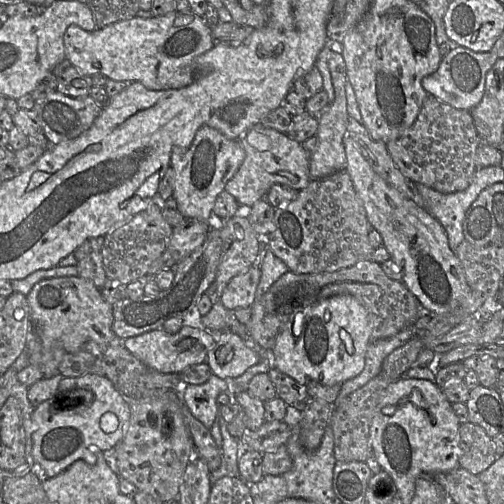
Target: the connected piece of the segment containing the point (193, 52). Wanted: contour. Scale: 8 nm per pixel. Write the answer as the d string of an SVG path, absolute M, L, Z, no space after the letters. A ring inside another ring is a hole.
M173 11L164 16L151 18L133 17L119 21L94 31L86 31L77 25L70 25L63 36L66 58L80 73L86 76L104 75L110 80L128 83L139 82L151 90L176 89L191 84L198 76L194 69L194 60L212 49L216 41L212 36L212 26L203 17L193 12ZM178 15L188 15L188 23L176 26L174 20Z

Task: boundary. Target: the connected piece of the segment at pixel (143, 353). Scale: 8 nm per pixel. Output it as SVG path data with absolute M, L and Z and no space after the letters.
M184 325L175 334L159 329L126 338L123 342L126 349L150 369L179 374L192 365L206 362L208 352L215 344L215 334L205 328Z

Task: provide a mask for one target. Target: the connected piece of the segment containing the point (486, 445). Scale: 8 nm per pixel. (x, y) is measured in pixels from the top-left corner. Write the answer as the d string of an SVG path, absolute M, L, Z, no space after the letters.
M466 422L459 427L459 467L478 476L497 459L492 439L479 425Z

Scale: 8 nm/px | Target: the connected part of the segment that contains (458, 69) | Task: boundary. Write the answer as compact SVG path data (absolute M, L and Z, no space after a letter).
M458 46L442 57L434 73L422 79L422 86L428 95L433 95L453 108L471 111L481 101L485 91L486 75L498 58L493 52L474 52Z

